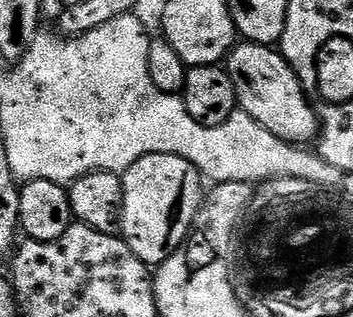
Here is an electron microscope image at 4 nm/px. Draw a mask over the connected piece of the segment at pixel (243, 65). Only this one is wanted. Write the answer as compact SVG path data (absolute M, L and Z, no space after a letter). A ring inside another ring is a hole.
M242 41L229 51L227 69L231 84L237 93L239 109L247 116L251 116L251 120L263 124L263 128L267 128L267 132L271 132L283 142L294 144L309 144L312 138L314 141L318 137L319 119L314 103L309 103L310 95L301 87L297 73L291 69L288 60L274 47L261 46L258 42Z

